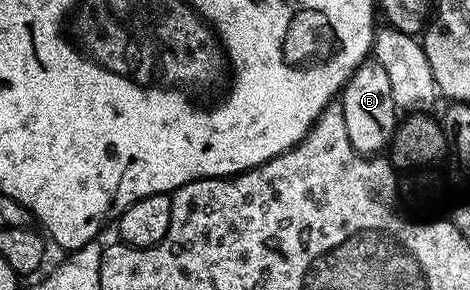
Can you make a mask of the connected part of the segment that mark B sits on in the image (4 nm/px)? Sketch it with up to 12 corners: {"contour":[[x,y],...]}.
{"contour":[[379,62],[354,71],[340,95],[361,154],[391,145],[400,111]]}

